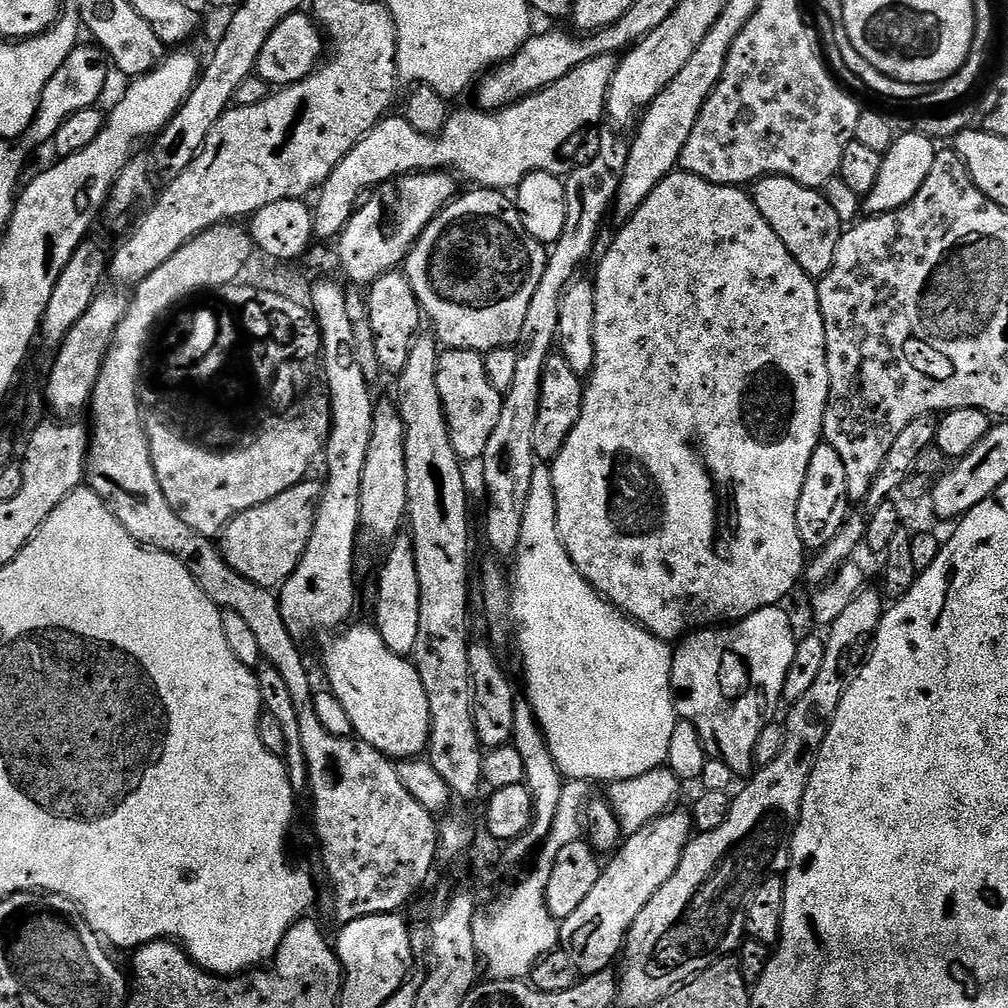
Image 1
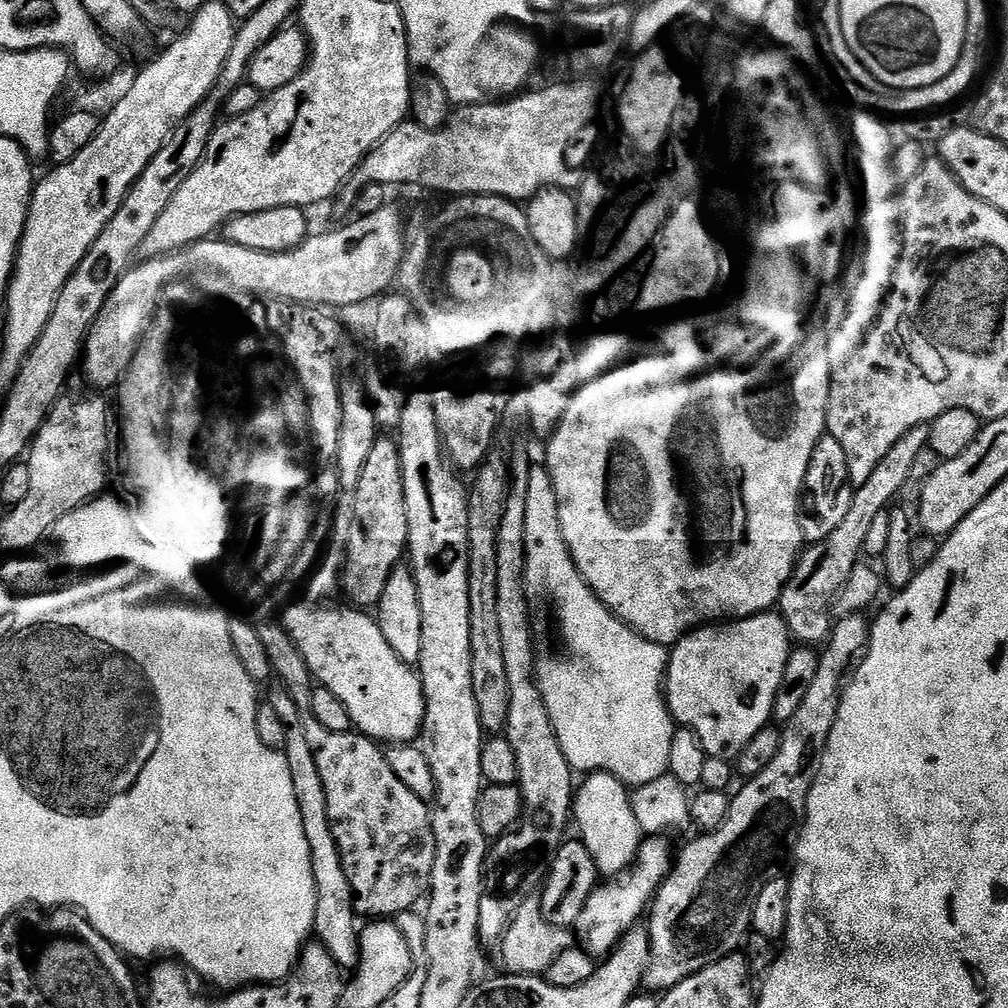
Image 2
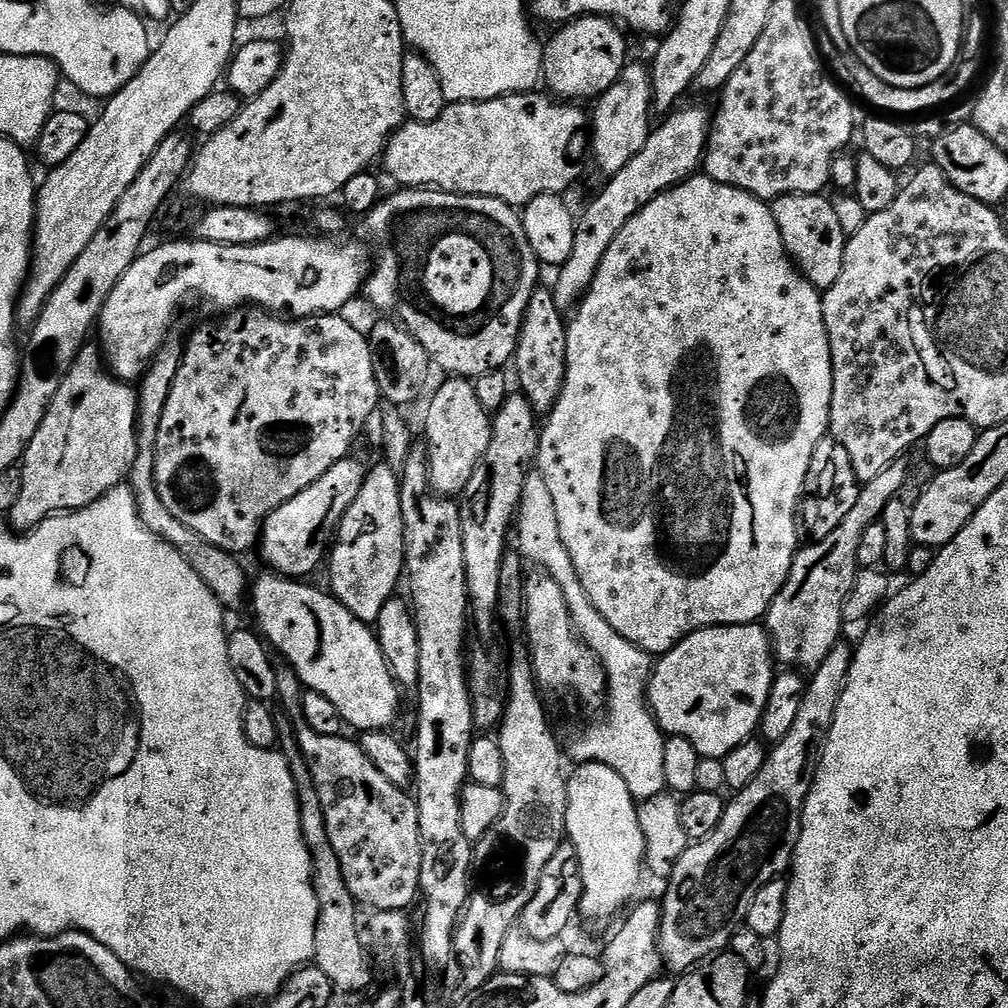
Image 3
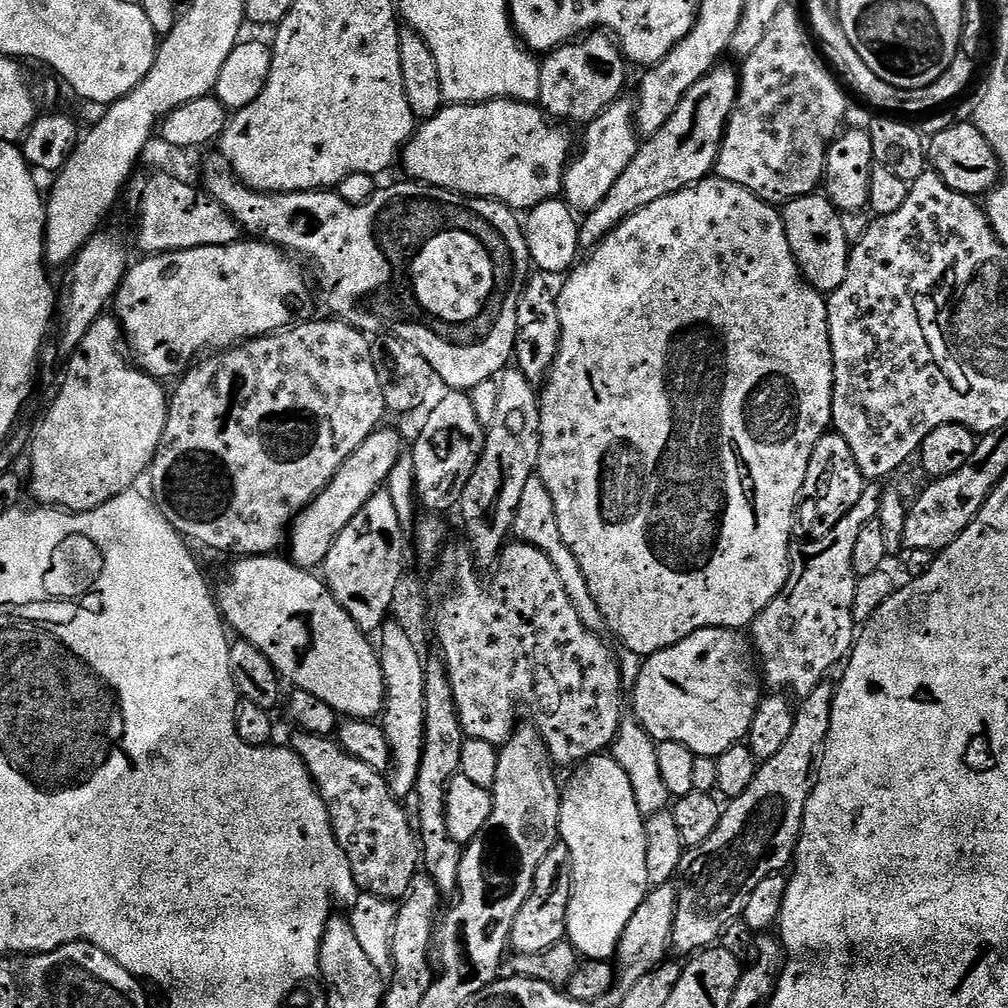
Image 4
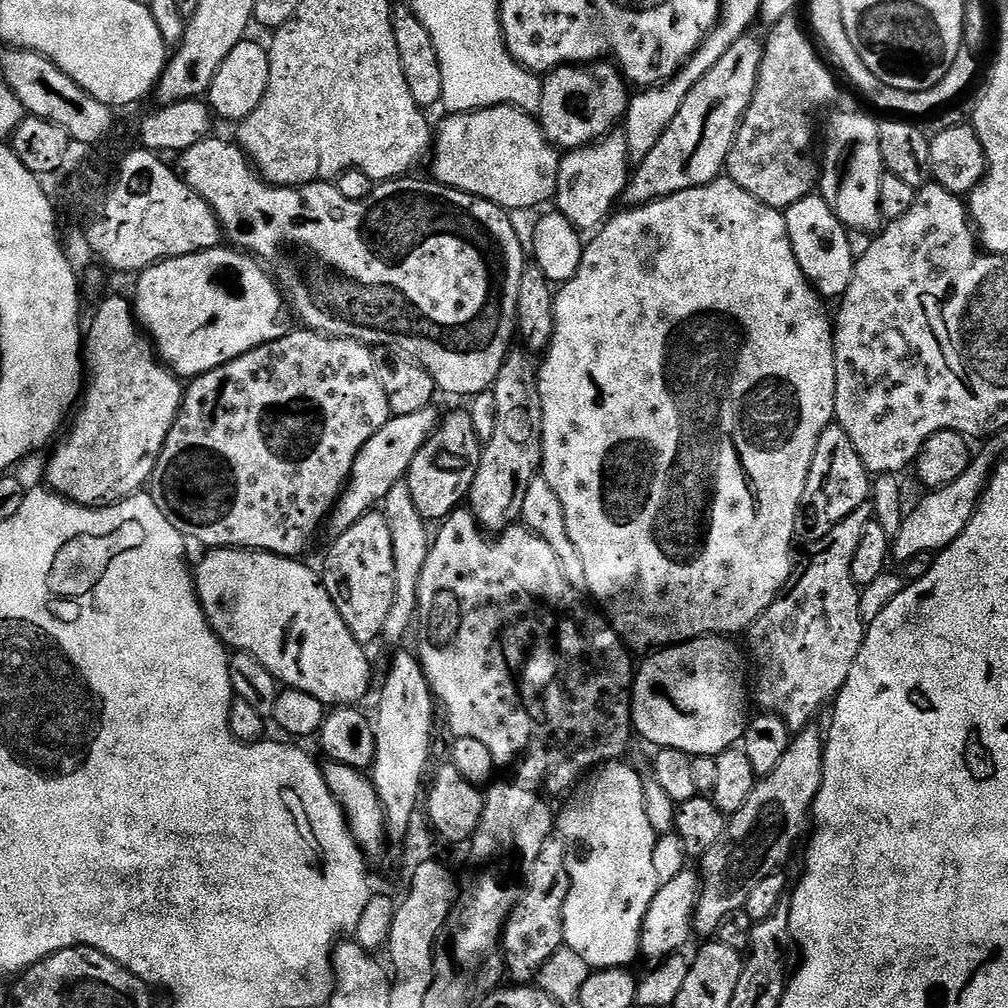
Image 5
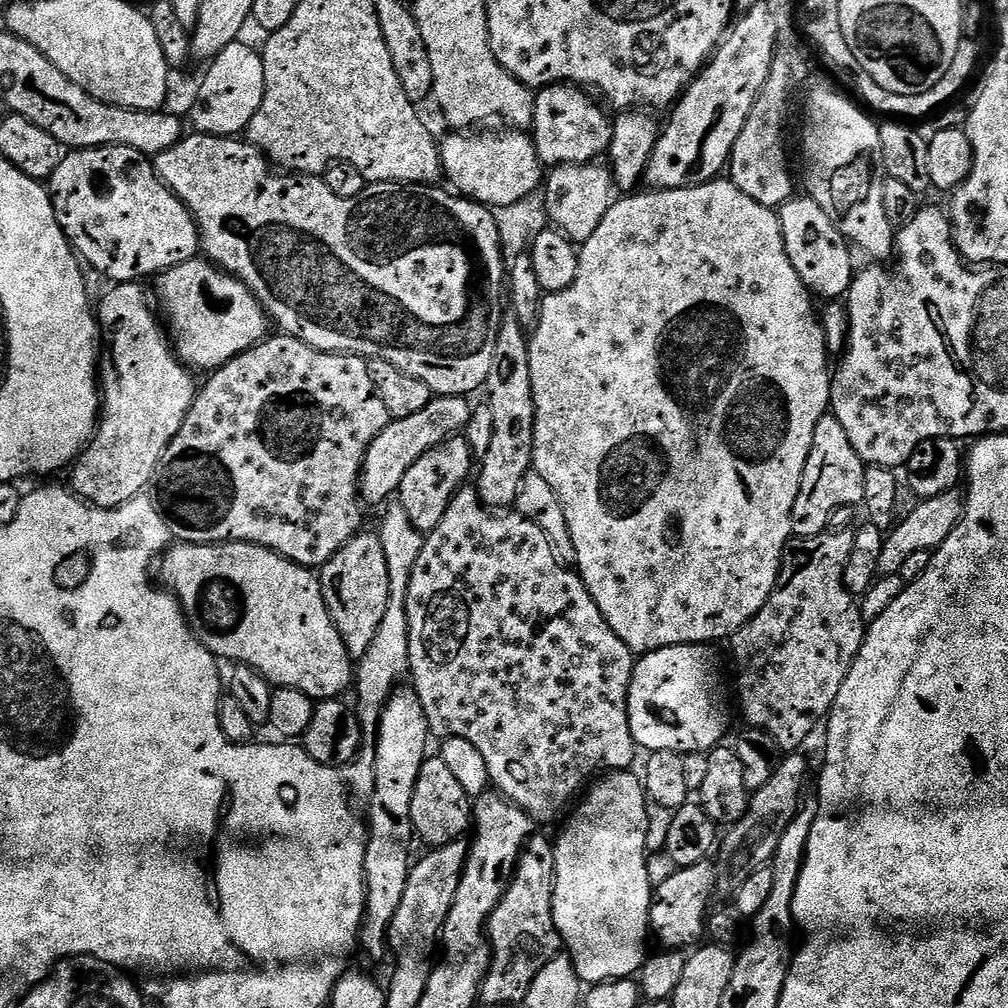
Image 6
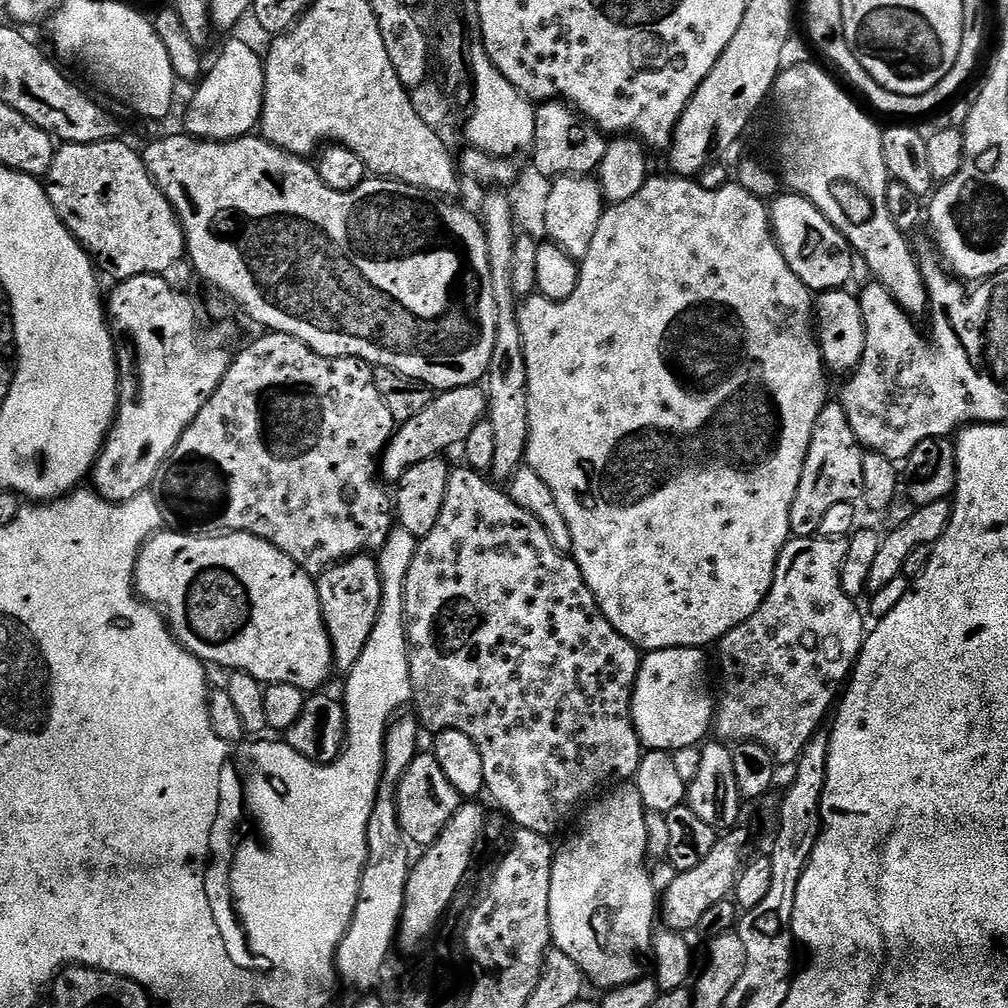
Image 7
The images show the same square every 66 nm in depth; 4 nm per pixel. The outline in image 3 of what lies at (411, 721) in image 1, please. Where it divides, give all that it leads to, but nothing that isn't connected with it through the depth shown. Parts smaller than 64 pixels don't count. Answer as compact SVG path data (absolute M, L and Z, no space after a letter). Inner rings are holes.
M267 575L260 576L257 580L255 577L250 588L250 608L252 604L259 635L275 651L277 648L284 655L281 656L283 663L294 669L307 691L322 694L330 698L330 702L334 702L334 710L338 710L349 729L360 728L361 733L391 729L391 724L400 712L402 689L392 677L390 666L382 654L382 646L376 640L375 631L354 618L354 614L350 614L350 610L346 610L346 606L342 606L342 602L338 602L331 591L323 587L311 588L308 582L301 582L296 578Z

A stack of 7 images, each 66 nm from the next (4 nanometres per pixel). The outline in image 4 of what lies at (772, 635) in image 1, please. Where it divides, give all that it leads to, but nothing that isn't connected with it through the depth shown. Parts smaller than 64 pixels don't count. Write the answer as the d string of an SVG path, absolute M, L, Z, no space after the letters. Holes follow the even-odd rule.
M698 630L695 639L697 657L672 660L673 653L666 651L659 653L655 659L648 658L641 663L640 673L630 692L630 708L636 711L635 719L653 740L682 742L682 746L689 748L695 756L715 758L747 737L750 722L754 722L754 714L762 699L762 676L758 671L758 656L753 641L743 631Z

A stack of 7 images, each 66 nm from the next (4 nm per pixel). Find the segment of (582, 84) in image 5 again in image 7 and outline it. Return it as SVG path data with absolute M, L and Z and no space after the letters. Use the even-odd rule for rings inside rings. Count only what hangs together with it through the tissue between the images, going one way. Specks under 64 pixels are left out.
M561 99L550 100L536 109L536 141L530 149L530 164L551 178L587 176L599 169L602 158L606 158L609 143L609 137L591 120L581 116L571 104Z

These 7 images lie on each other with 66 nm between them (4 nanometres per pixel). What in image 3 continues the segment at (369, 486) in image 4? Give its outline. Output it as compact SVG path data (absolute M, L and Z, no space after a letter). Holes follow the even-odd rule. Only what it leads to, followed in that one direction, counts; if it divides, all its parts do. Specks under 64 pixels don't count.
M353 458L334 462L318 482L306 486L302 494L290 498L278 510L274 510L264 519L264 527L258 541L258 553L269 564L277 576L289 578L308 578L316 567L326 560L326 549L333 543L340 526L340 519L348 507L358 498L362 482L366 475L365 465L360 465Z

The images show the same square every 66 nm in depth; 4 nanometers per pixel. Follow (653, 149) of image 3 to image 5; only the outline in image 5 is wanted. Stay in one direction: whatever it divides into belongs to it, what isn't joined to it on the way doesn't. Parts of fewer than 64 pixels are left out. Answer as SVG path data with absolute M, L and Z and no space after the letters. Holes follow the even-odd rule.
M749 34L738 38L738 42L718 58L714 70L710 70L710 74L701 78L698 86L686 94L682 110L674 114L674 122L670 122L662 138L658 138L658 146L654 146L654 150L650 150L629 175L622 197L625 205L648 204L687 188L709 184L725 171L730 146L754 94L756 71L764 53L763 43L754 36Z

